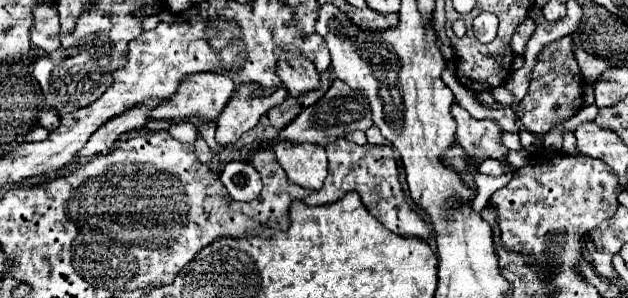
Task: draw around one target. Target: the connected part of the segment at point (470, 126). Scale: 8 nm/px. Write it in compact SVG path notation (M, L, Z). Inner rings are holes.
M456 102L450 110L452 118L458 124L456 142L464 148L468 158L476 164L484 162L486 158L502 160L508 154L508 148L502 144L502 128L494 120L476 120Z

